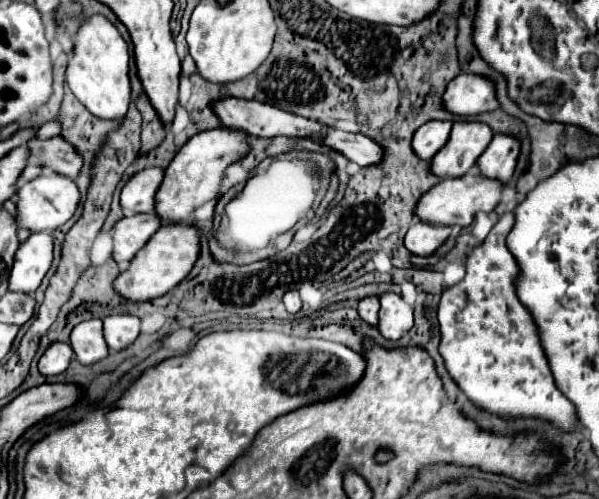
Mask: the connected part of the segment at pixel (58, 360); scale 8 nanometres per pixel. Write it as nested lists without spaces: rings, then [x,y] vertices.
[[[54,342],[48,346],[48,350],[40,356],[38,360],[38,370],[40,374],[44,376],[56,376],[56,374],[62,374],[70,360],[74,358],[74,352],[70,348],[70,344],[64,344],[64,342]]]

